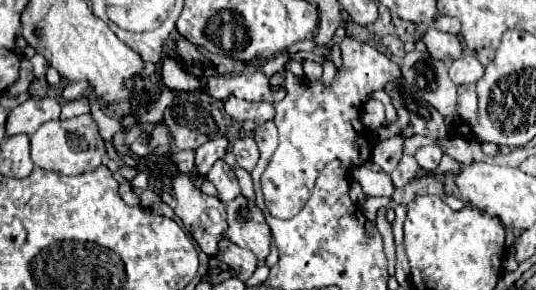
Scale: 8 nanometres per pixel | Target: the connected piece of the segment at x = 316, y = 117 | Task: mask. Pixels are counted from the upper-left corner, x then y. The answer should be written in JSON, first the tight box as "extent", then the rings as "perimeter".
{"extent":[260,36,400,218],"perimeter":[[[350,36],[342,40],[340,48],[344,68],[342,72],[336,72],[336,78],[328,88],[322,82],[302,88],[290,70],[282,76],[276,74],[270,80],[272,86],[282,84],[286,88],[286,98],[274,104],[274,124],[278,126],[280,144],[260,178],[266,208],[274,218],[294,218],[304,208],[312,196],[320,170],[330,160],[338,158],[344,166],[360,166],[372,156],[376,136],[362,124],[360,110],[372,90],[382,90],[386,82],[400,76],[400,66],[370,44]]]}

